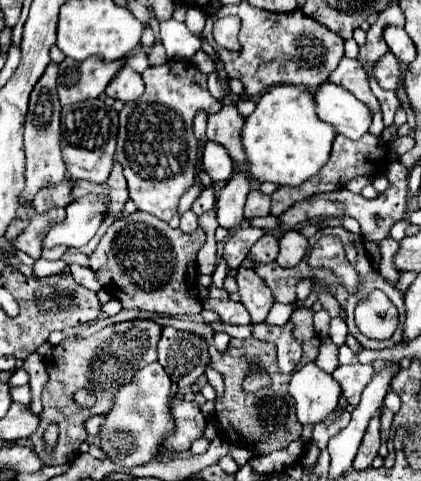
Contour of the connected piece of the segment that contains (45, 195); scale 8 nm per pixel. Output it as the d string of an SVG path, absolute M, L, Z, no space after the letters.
M64 179L64 183L58 183L56 187L44 187L44 191L38 191L36 199L32 203L36 213L44 213L54 207L68 207L68 203L72 201L70 189L72 189L70 181Z

